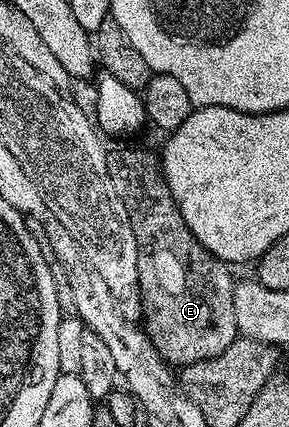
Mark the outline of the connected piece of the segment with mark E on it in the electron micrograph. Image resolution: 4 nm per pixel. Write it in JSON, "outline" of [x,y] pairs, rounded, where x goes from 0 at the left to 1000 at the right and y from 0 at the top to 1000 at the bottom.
{"outline":[[[384,347],[370,356],[367,379],[388,438],[401,438],[401,457],[415,457],[415,475],[429,475],[443,494],[457,550],[471,550],[471,616],[491,684],[498,768],[519,787],[519,801],[592,859],[692,850],[761,831],[830,785],[810,707],[817,649],[796,642],[799,623],[709,583],[678,550],[664,550],[651,522],[637,522],[637,504],[623,504],[623,485],[609,485],[609,466],[595,466],[595,447],[581,447],[543,356]]]}

